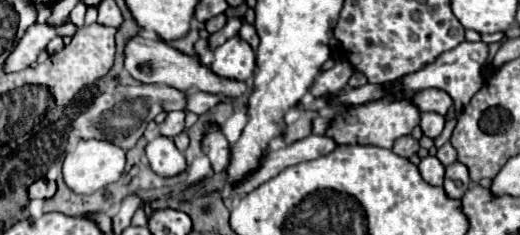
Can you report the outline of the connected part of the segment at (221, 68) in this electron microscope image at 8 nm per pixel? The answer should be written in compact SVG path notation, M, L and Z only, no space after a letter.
M235 36L221 44L215 52L215 60L211 62L211 70L217 76L233 78L233 80L247 80L253 74L255 68L255 54L243 38Z

